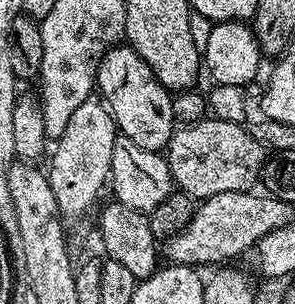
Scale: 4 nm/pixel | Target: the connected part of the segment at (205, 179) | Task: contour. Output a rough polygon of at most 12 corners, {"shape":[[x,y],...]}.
{"shape":[[206,117],[174,130],[174,184],[194,201],[248,191],[267,147]]}

